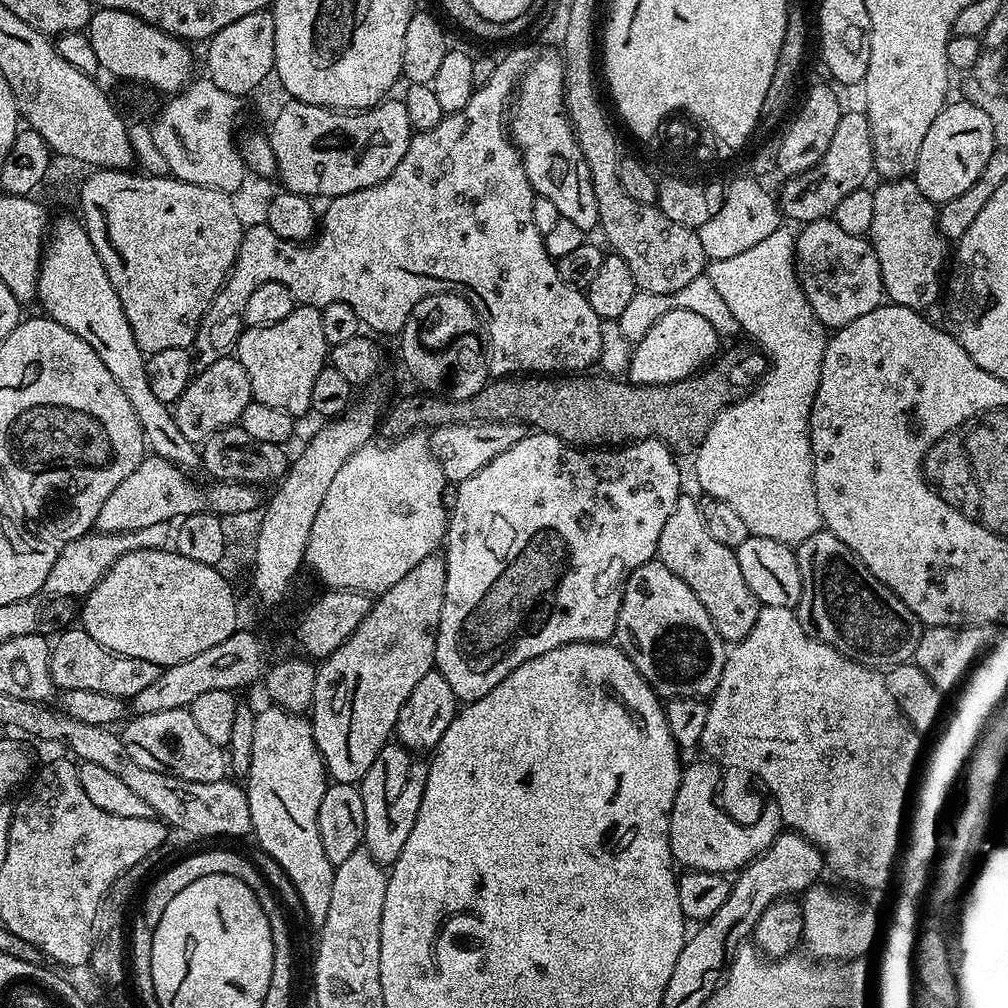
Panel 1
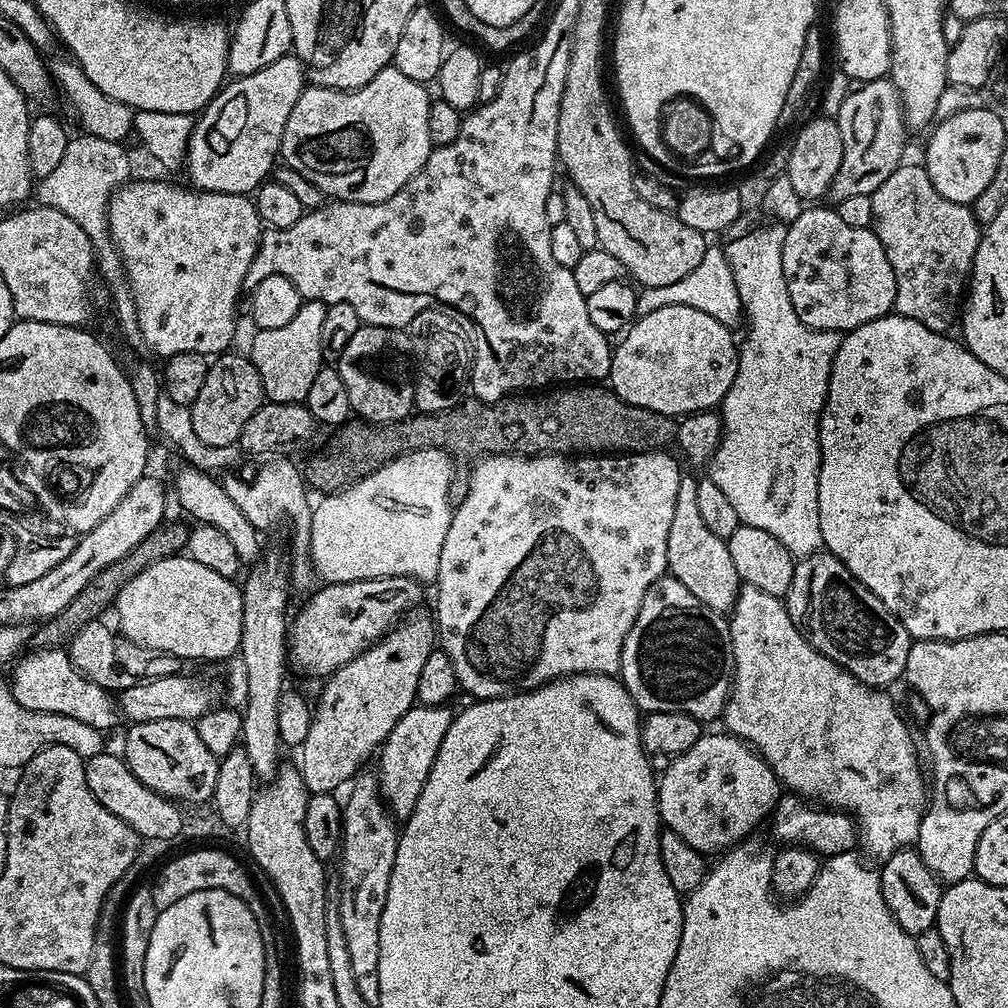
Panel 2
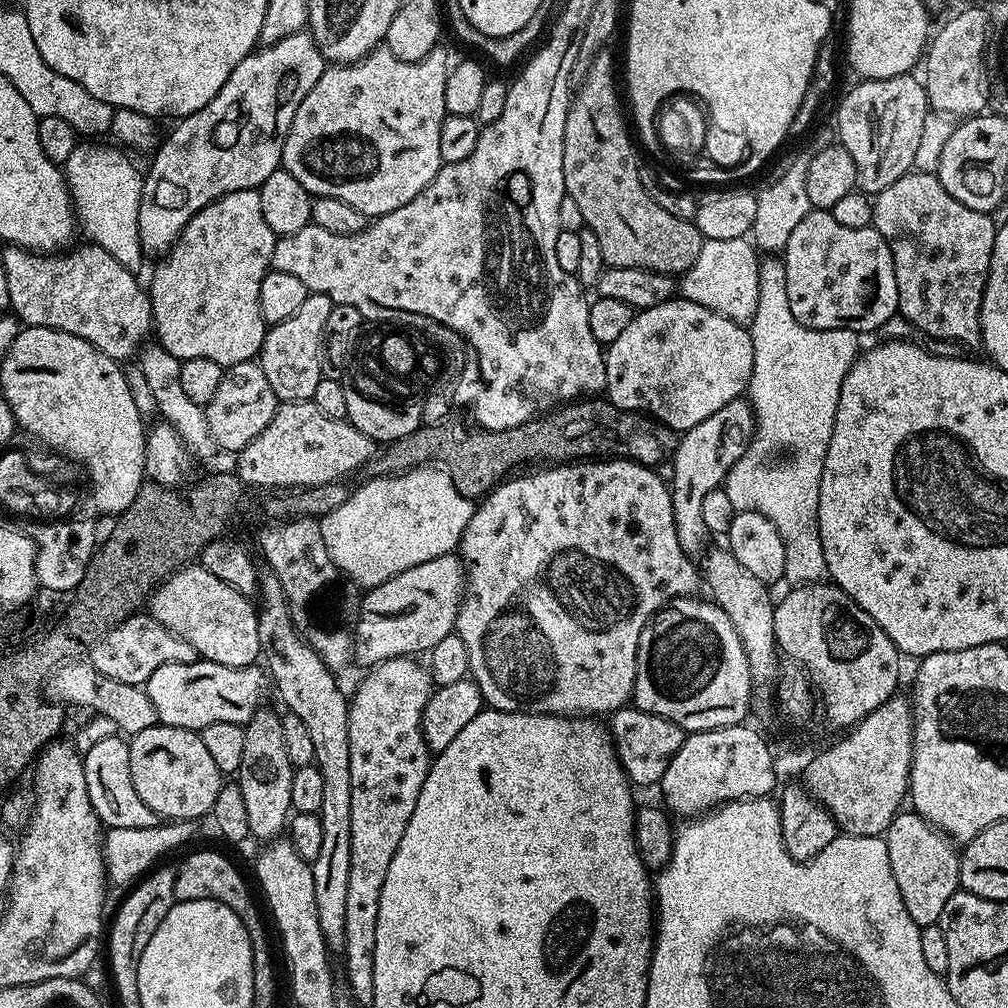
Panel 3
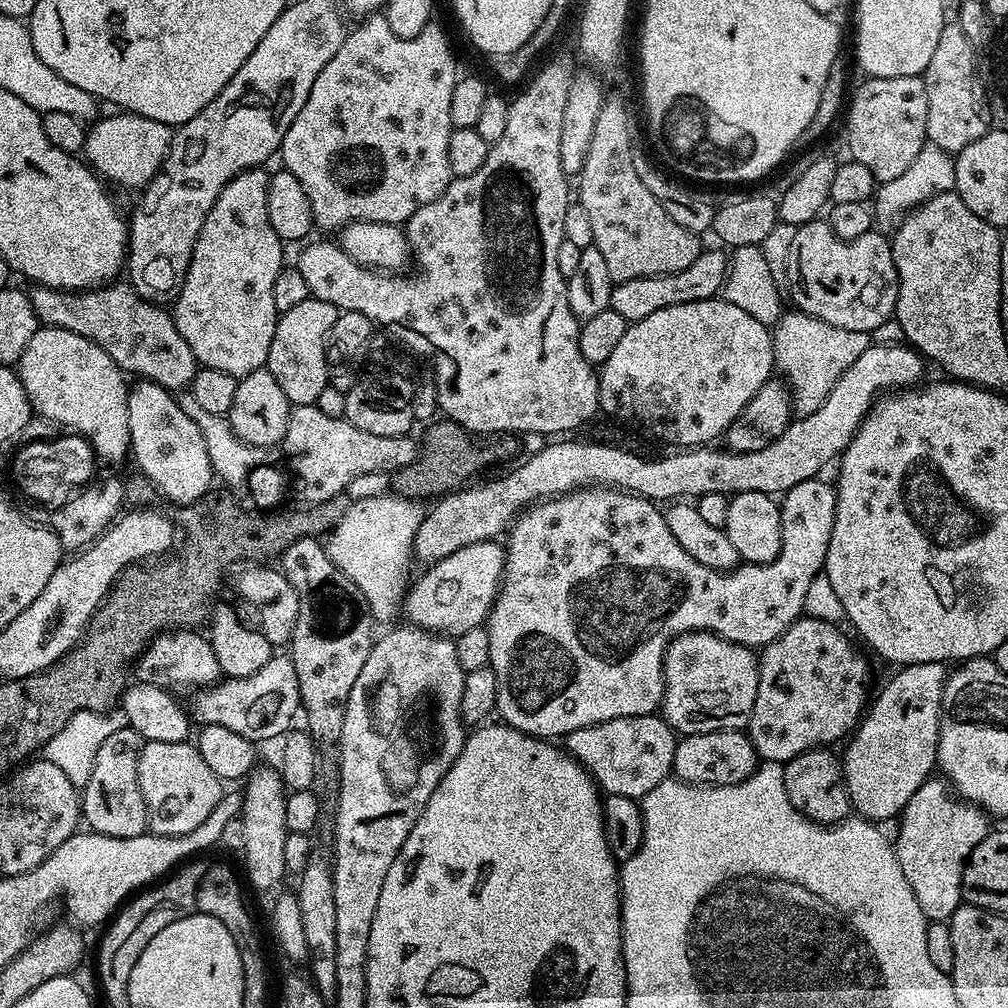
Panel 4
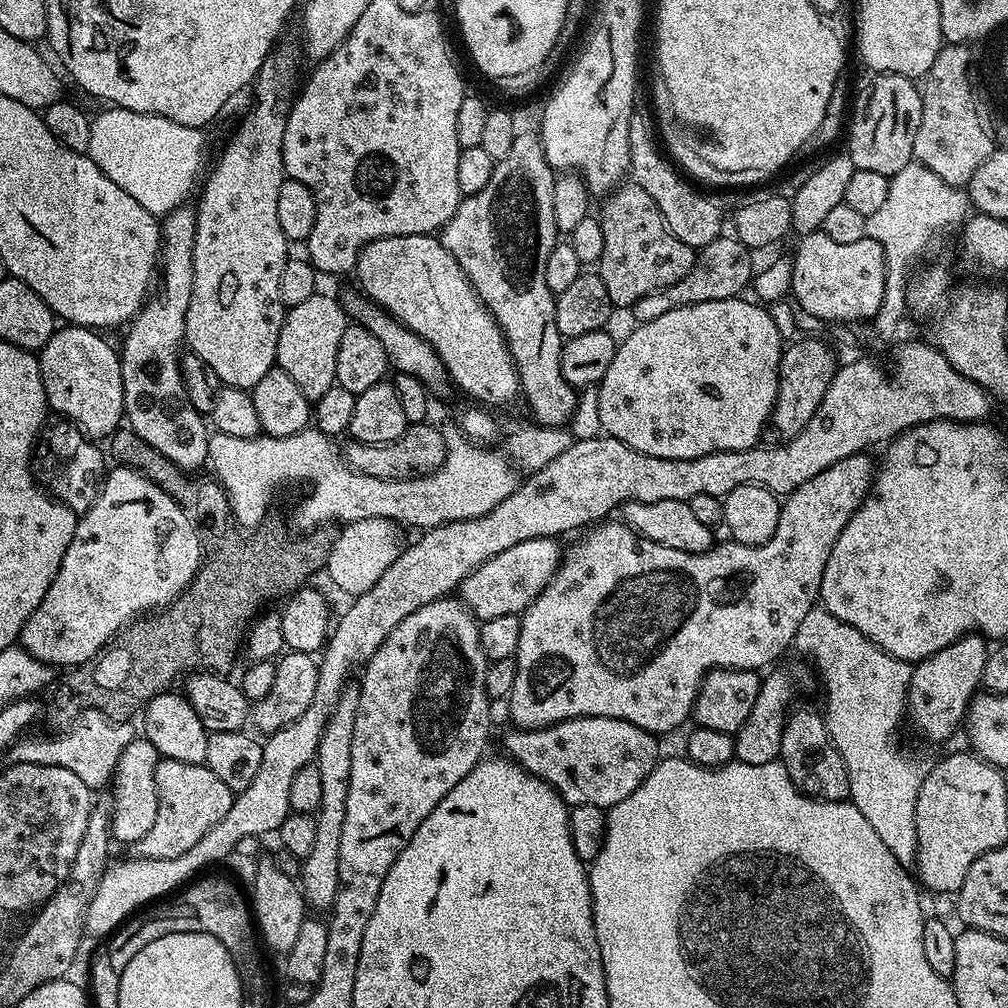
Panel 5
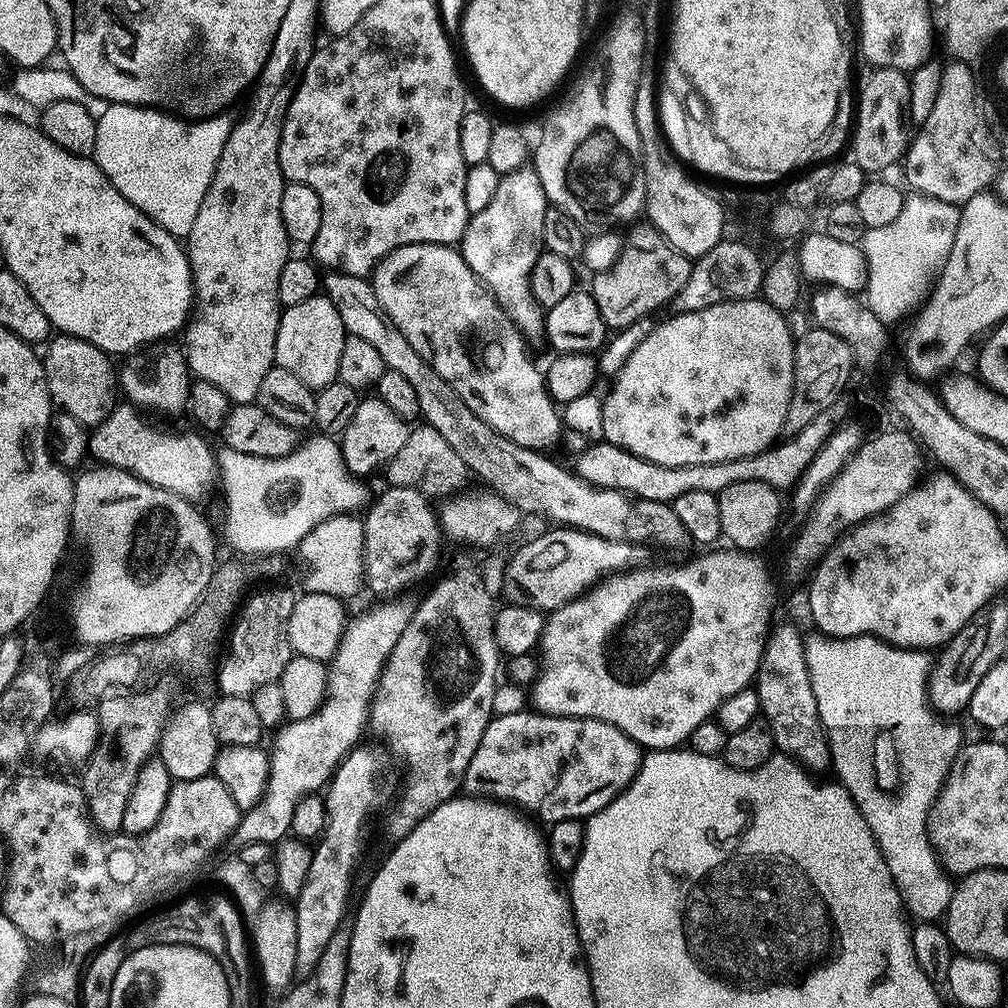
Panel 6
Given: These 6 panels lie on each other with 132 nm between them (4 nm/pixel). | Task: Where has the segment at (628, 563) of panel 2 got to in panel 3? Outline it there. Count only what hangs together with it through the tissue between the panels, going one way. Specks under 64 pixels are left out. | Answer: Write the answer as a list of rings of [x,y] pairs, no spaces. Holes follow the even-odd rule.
[[[596,458],[591,462],[560,462],[555,466],[544,466],[541,472],[532,472],[529,476],[516,476],[505,479],[496,485],[479,501],[475,514],[470,518],[466,530],[460,539],[459,555],[462,557],[466,568],[466,591],[464,601],[460,604],[460,617],[456,619],[455,631],[466,642],[466,650],[470,654],[470,676],[475,680],[481,690],[483,703],[497,708],[503,712],[533,712],[534,714],[546,714],[547,716],[582,716],[585,718],[600,718],[605,714],[611,714],[625,707],[632,699],[634,690],[634,678],[636,677],[636,659],[638,658],[638,638],[642,638],[642,630],[647,626],[654,613],[663,608],[670,600],[688,598],[693,595],[696,587],[701,587],[702,576],[692,565],[693,557],[678,546],[678,530],[674,530],[674,510],[672,509],[672,490],[667,479],[659,476],[655,467],[647,464],[637,464],[636,461],[627,458]]]

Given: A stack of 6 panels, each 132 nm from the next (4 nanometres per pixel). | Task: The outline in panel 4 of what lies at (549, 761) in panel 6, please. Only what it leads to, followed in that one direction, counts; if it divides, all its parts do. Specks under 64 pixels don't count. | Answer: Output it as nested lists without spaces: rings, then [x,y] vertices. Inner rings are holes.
[[[653,714],[614,718],[610,722],[574,730],[566,738],[566,751],[588,771],[601,793],[639,801],[650,794],[658,782],[673,775],[677,743],[677,733],[664,721],[663,715]]]

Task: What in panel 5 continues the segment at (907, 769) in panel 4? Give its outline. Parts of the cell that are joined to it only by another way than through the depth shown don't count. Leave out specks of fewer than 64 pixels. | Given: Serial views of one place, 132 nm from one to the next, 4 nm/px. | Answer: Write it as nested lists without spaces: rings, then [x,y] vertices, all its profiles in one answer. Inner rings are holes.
[[[965,634],[913,667],[906,716],[909,721],[912,719],[918,731],[924,732],[926,739],[948,740],[955,734],[956,727],[965,723],[968,706],[981,687],[982,670],[989,651],[989,641],[983,635]]]

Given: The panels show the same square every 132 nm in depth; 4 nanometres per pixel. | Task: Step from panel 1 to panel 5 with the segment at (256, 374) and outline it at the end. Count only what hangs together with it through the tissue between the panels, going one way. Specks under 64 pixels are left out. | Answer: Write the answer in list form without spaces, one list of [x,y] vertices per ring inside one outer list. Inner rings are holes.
[[[323,294],[306,298],[306,302],[298,302],[298,306],[285,311],[282,330],[278,334],[276,364],[294,378],[294,386],[298,386],[310,402],[326,394],[326,390],[336,383],[338,342],[342,342],[342,334],[349,323],[349,317],[344,317],[343,306],[334,297]]]

